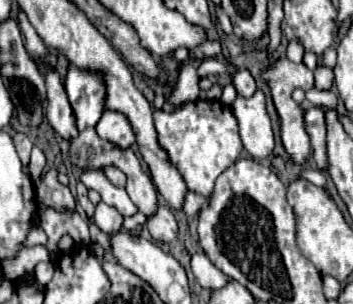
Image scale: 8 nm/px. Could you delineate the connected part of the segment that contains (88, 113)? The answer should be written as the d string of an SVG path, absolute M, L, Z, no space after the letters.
M67 64L63 84L77 118L77 128L85 130L89 126L95 126L105 110L105 96L107 96L105 74L93 70L81 70L73 64Z

